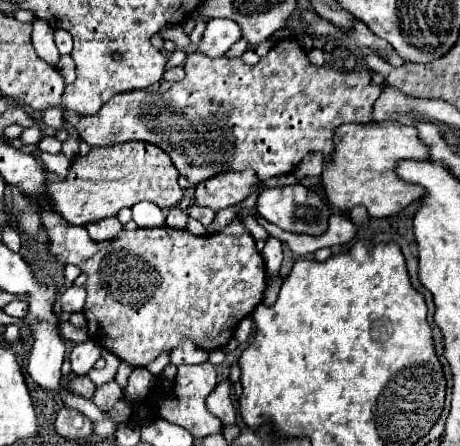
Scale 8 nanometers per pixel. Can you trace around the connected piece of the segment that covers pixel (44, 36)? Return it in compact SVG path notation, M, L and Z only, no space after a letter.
M45 22L33 24L31 40L33 40L33 48L41 60L45 60L51 66L55 66L59 62L59 50L55 46L53 28L49 24L45 24Z

